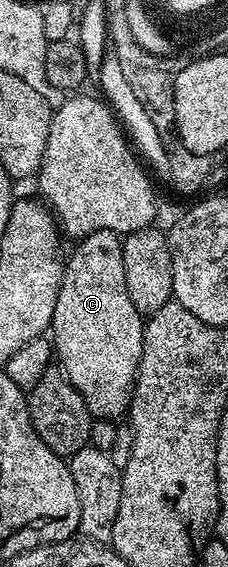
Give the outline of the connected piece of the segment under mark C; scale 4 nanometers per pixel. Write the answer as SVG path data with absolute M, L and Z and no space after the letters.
M96 231L85 236L76 244L77 247L73 251L73 256L68 256L67 262L63 267L61 277L61 288L59 289L59 297L55 301L55 313L51 324L51 342L55 352L56 362L59 364L60 370L65 372L65 377L71 381L71 385L79 393L79 397L83 397L83 401L87 405L87 409L93 414L94 420L107 419L117 421L122 418L129 410L129 402L133 400L133 386L137 380L137 370L139 369L139 361L143 353L143 333L145 332L145 324L143 316L135 309L135 305L131 305L131 297L127 297L127 285L123 277L123 239L122 236L116 235L113 231Z

